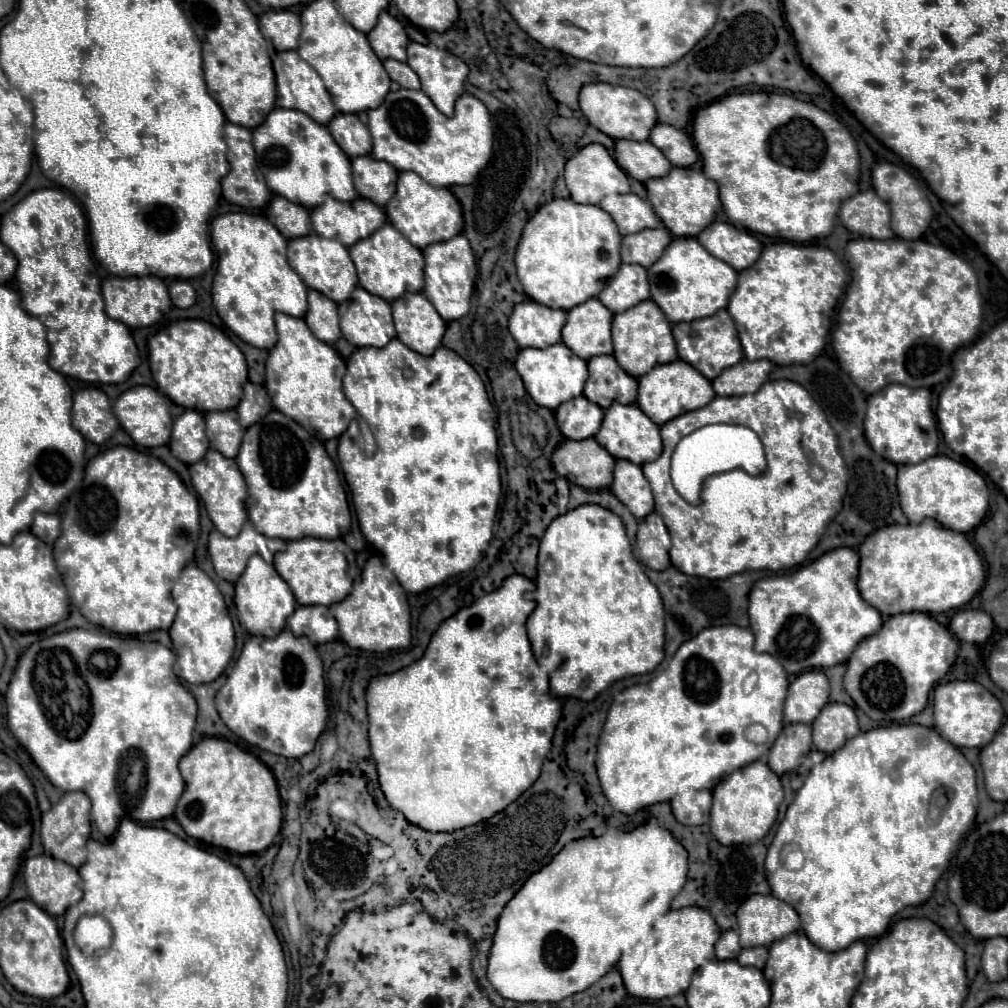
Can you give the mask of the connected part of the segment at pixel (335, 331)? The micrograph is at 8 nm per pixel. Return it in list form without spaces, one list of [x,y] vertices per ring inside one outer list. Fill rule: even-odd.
[[[308,289],[308,311],[304,321],[310,325],[314,337],[326,341],[328,345],[340,337],[338,305],[314,289]]]

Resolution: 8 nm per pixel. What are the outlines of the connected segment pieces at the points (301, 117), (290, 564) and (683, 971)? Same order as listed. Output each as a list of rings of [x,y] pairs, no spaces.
[[[276,107],[266,121],[252,131],[252,137],[258,167],[276,195],[298,201],[306,209],[320,205],[326,197],[336,197],[342,201],[356,199],[358,193],[352,183],[350,159],[342,153],[342,149],[338,149],[338,143],[330,137],[330,131],[306,113]]]
[[[302,537],[288,541],[286,551],[274,555],[274,567],[282,579],[290,585],[300,605],[332,605],[342,601],[352,589],[352,581],[358,573],[354,553],[342,539]]]
[[[682,907],[678,911],[668,911],[654,923],[650,939],[636,951],[624,953],[618,961],[618,971],[628,993],[640,999],[666,999],[684,993],[700,963],[714,957],[714,943],[718,937],[720,929],[704,909]]]

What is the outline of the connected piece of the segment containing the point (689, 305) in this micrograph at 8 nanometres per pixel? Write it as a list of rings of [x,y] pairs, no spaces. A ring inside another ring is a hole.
[[[674,239],[662,257],[648,267],[652,301],[662,309],[670,323],[694,321],[710,317],[728,305],[728,299],[736,287],[738,271],[708,253],[696,239]]]

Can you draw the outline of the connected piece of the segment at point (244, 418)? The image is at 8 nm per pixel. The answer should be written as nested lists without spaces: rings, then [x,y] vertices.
[[[246,383],[244,385],[244,397],[236,407],[238,417],[240,417],[240,425],[244,429],[250,427],[254,421],[260,421],[270,409],[272,409],[272,401],[270,401],[264,385]]]

